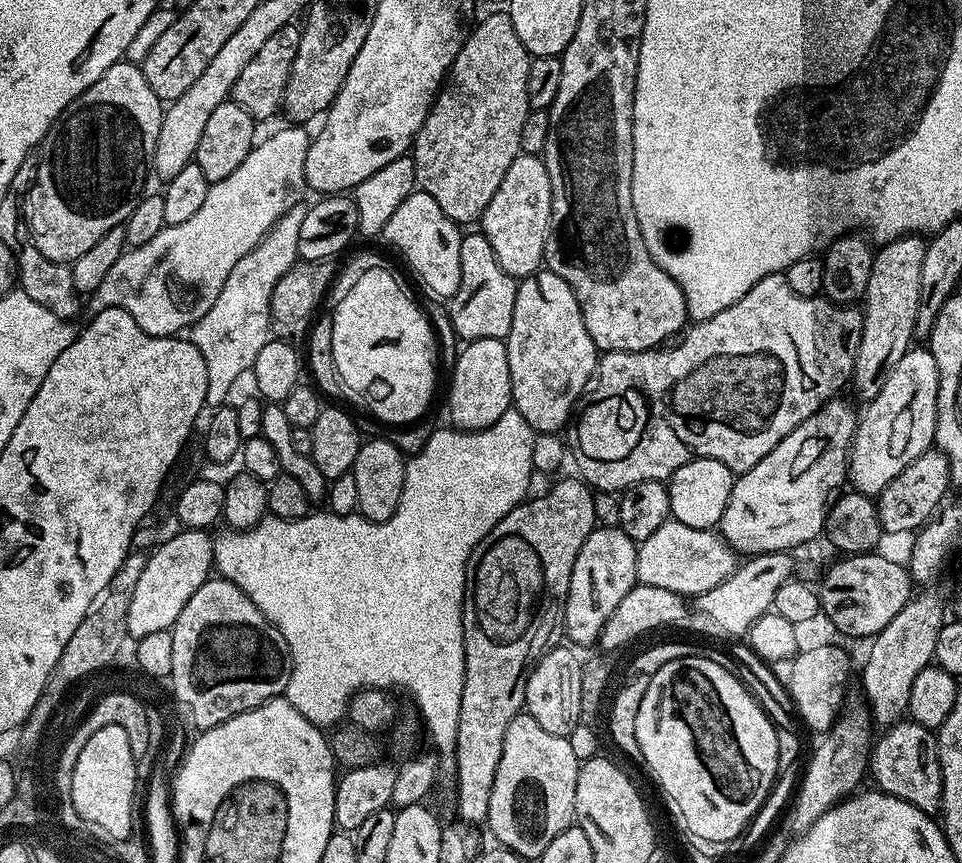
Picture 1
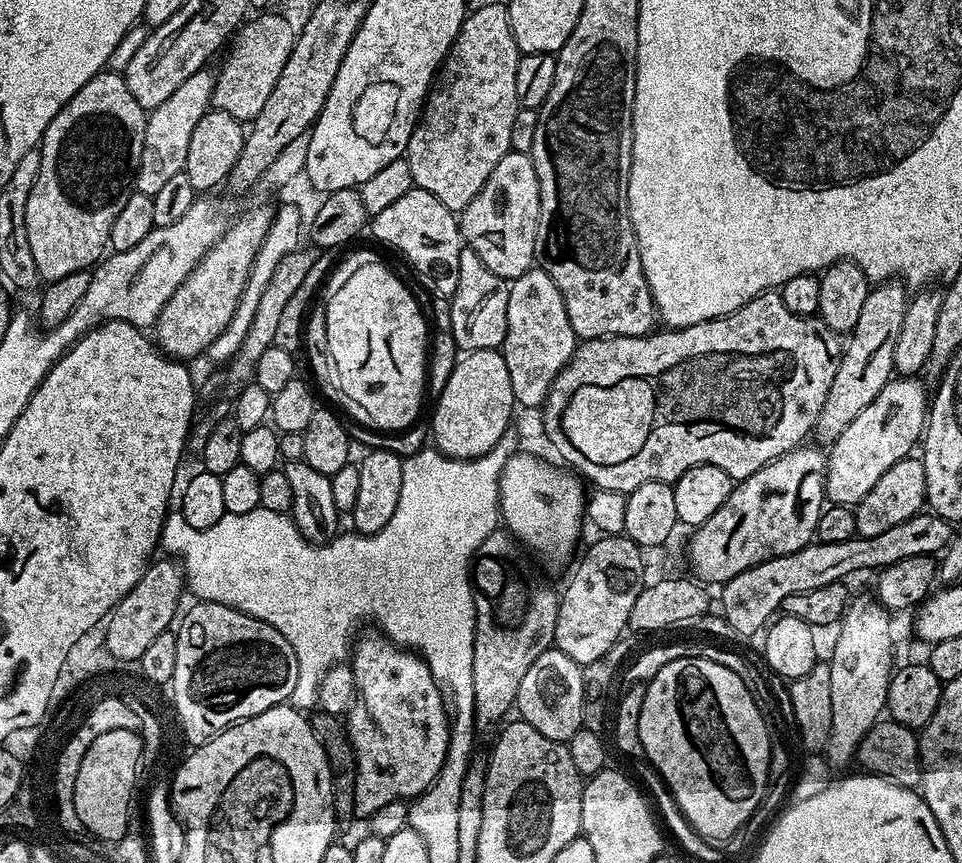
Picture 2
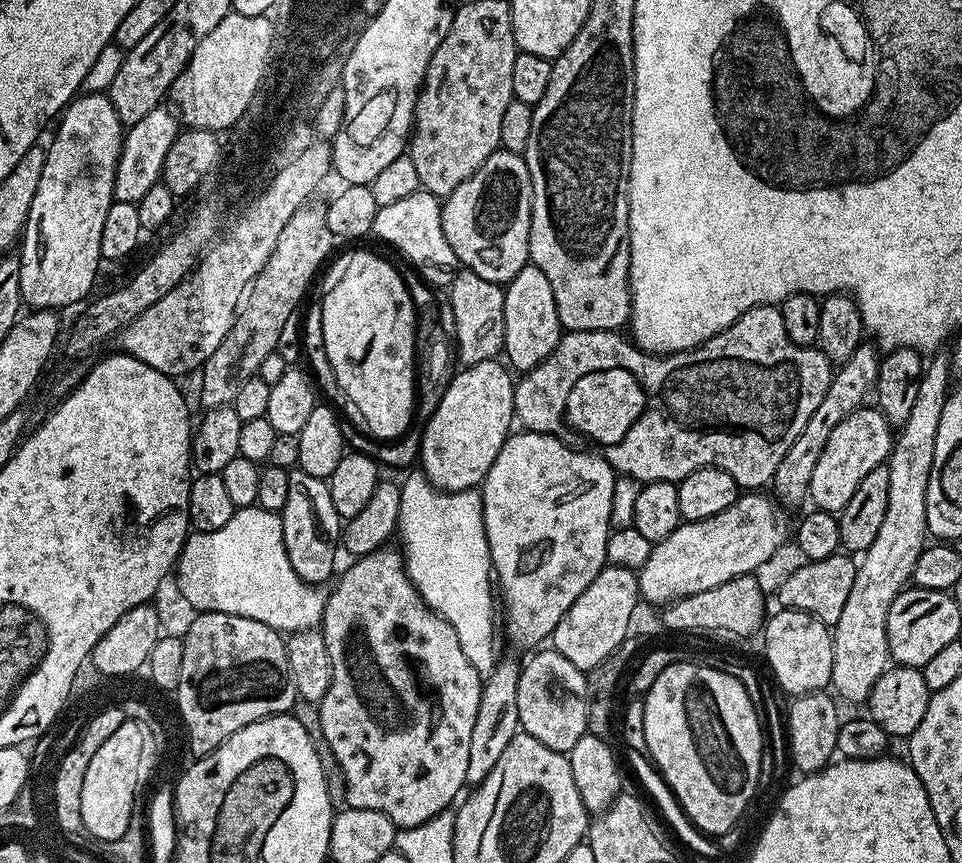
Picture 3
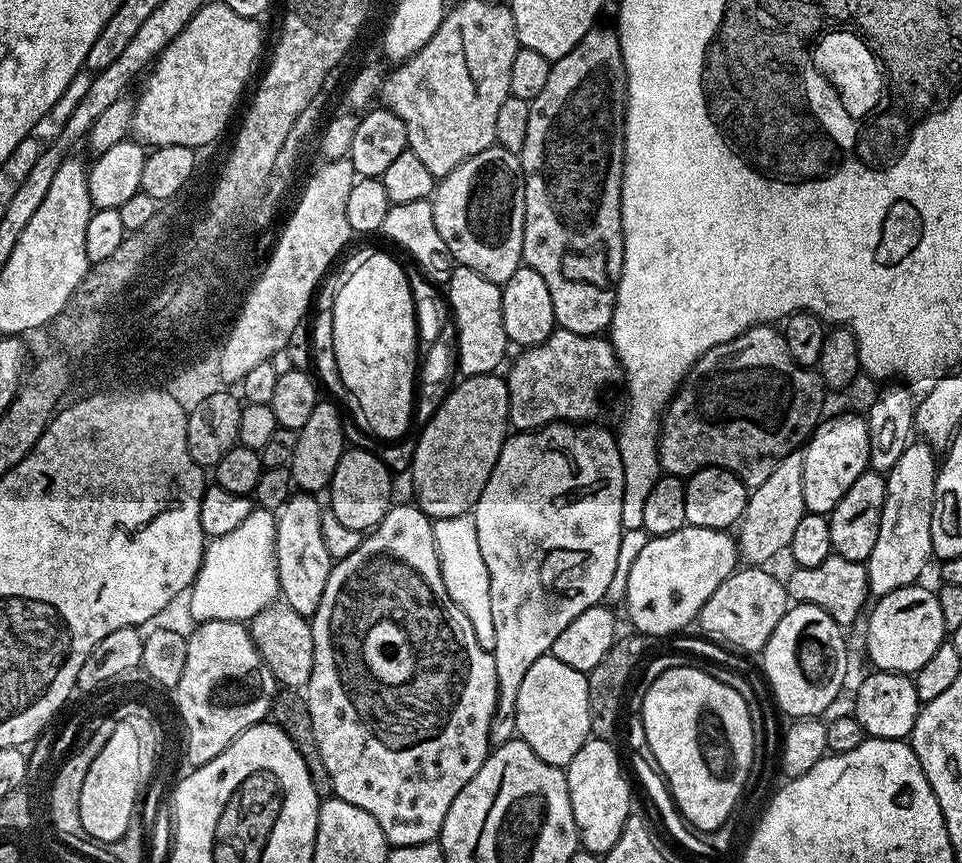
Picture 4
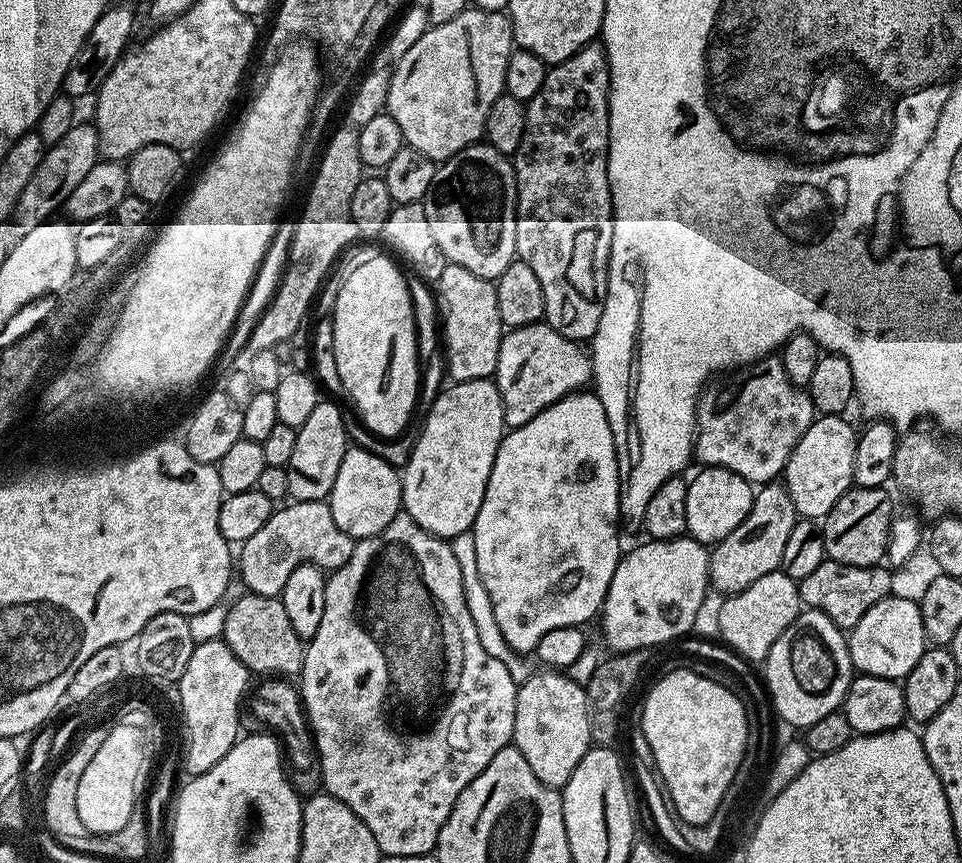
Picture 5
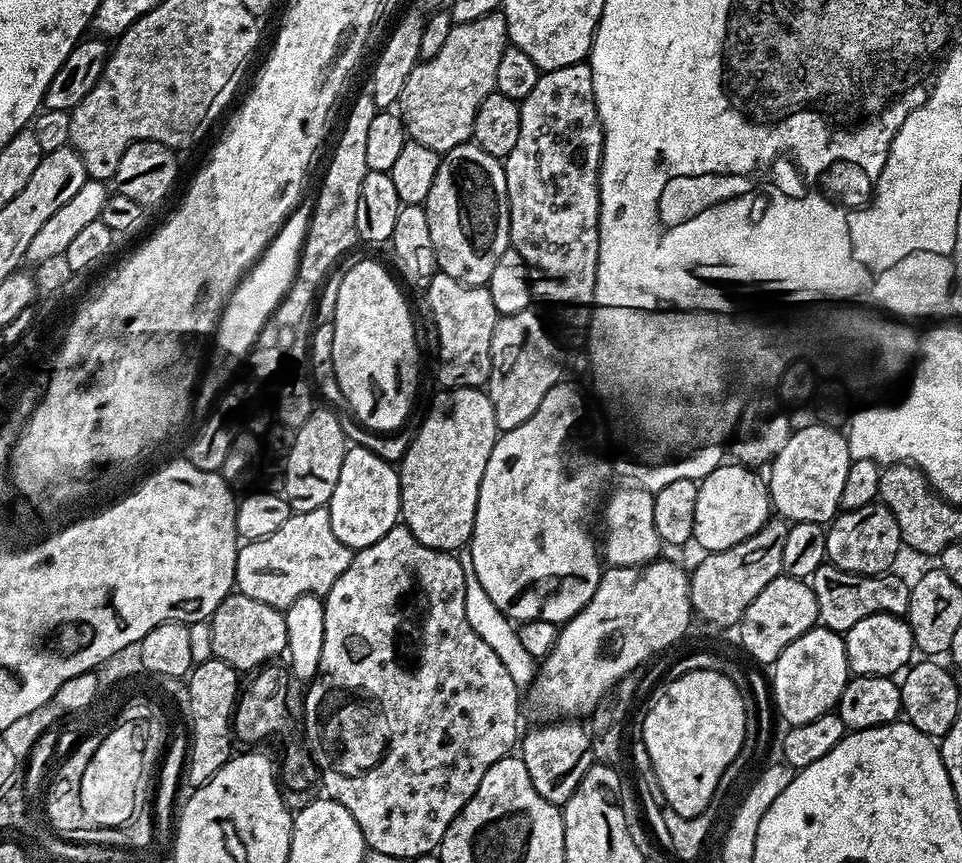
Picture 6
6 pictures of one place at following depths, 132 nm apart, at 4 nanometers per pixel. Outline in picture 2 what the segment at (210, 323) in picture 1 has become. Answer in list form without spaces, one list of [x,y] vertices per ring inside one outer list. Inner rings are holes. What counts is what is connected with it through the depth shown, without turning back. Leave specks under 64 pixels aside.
[[[281,203],[275,209],[270,228],[268,228],[264,241],[262,241],[258,254],[256,254],[253,266],[251,266],[251,274],[247,278],[247,284],[237,304],[237,308],[222,334],[207,349],[207,358],[209,357],[212,361],[218,362],[217,364],[224,364],[231,360],[234,353],[241,348],[242,340],[245,338],[246,332],[254,320],[254,313],[258,310],[259,299],[263,290],[266,290],[266,285],[270,282],[271,275],[277,270],[278,263],[281,262],[282,258],[299,249],[302,242],[300,241],[300,234],[303,232],[304,227],[301,224],[298,208],[292,206],[292,204]]]

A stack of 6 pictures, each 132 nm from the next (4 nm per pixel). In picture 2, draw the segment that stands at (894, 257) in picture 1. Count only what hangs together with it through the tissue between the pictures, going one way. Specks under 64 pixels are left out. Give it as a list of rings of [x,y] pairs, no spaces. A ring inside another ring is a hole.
[[[880,282],[869,291],[858,326],[854,326],[843,345],[838,374],[834,374],[834,382],[830,382],[830,394],[826,394],[826,402],[822,402],[822,410],[816,419],[814,436],[821,440],[821,445],[833,444],[838,434],[842,434],[842,430],[846,430],[846,426],[850,426],[850,422],[878,398],[882,386],[893,379],[894,346],[910,299],[909,293],[904,291],[905,285],[900,282]]]

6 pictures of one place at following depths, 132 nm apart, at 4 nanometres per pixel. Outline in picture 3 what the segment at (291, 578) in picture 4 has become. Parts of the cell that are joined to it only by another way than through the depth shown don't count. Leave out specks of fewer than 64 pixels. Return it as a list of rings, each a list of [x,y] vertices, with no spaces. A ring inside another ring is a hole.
[[[299,470],[289,471],[288,477],[290,495],[286,498],[283,512],[279,513],[286,554],[290,558],[290,566],[294,566],[294,574],[298,574],[300,580],[320,586],[323,580],[331,581],[337,571],[336,548],[338,552],[342,540],[342,518],[338,510],[334,510],[327,480],[314,478],[314,474]]]

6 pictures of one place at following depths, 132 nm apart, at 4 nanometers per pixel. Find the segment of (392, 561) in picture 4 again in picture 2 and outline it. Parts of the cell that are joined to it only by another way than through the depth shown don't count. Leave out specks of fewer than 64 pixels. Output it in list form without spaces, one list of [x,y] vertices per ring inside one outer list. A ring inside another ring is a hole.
[[[372,631],[369,636],[361,635],[350,653],[352,673],[356,679],[356,703],[346,714],[348,738],[356,752],[354,806],[360,818],[372,817],[382,810],[382,806],[395,800],[408,802],[423,794],[434,778],[438,778],[446,762],[450,731],[450,713],[444,693],[434,682],[424,659],[407,648],[401,648],[379,631]]]

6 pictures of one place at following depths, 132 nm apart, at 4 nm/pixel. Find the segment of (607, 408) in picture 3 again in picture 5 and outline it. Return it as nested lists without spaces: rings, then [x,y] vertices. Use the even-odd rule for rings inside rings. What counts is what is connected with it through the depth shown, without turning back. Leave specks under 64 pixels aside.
[[[547,322],[505,331],[498,346],[494,379],[502,398],[504,422],[509,429],[530,422],[534,414],[542,414],[546,406],[571,392],[581,391],[587,385],[584,383],[592,380],[592,357],[580,348],[583,347],[577,341],[562,338],[562,334],[558,334],[558,330],[551,328]],[[779,355],[765,356],[754,364],[746,364],[731,373],[729,380],[716,378],[701,391],[696,402],[696,442],[694,456],[701,465],[710,468],[725,468],[742,478],[746,478],[753,486],[773,483],[783,473],[786,462],[798,446],[802,434],[818,413],[812,407],[812,399],[803,388],[795,388],[786,378],[786,370],[782,366]]]

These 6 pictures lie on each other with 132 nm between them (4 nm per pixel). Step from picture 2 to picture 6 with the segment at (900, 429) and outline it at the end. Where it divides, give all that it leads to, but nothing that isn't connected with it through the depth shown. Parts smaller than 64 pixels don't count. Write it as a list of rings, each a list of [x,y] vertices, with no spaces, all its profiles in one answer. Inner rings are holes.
[[[813,422],[805,428],[797,427],[786,446],[778,450],[766,472],[768,496],[777,517],[798,524],[814,522],[825,526],[836,519],[841,511],[846,470],[850,470],[853,462],[847,435],[840,431],[839,427],[831,424]]]

